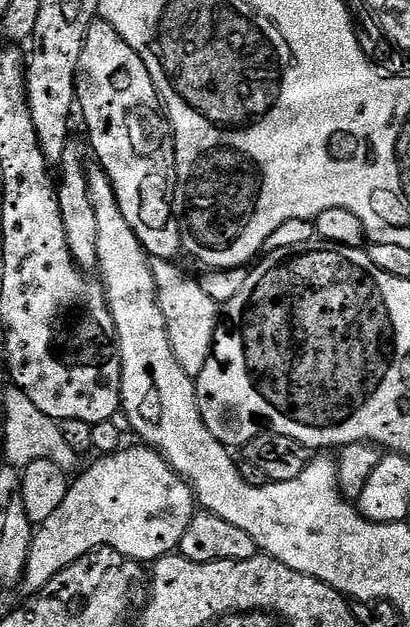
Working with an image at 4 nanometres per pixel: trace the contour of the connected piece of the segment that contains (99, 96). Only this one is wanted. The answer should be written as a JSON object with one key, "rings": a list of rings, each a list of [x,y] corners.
{"rings":[[[94,20],[89,26],[85,37],[85,43],[81,49],[81,55],[77,61],[77,76],[75,79],[75,96],[83,96],[79,108],[87,108],[87,116],[83,120],[91,120],[93,126],[109,122],[109,118],[119,118],[119,98],[117,90],[119,82],[117,76],[125,72],[135,72],[144,68],[143,60],[127,43],[111,28],[111,24],[104,20]]]}

